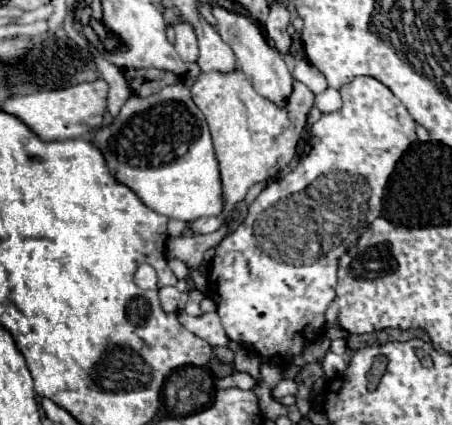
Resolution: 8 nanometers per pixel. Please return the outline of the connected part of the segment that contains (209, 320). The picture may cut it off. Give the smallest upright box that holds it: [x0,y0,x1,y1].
[179,311,227,347]

